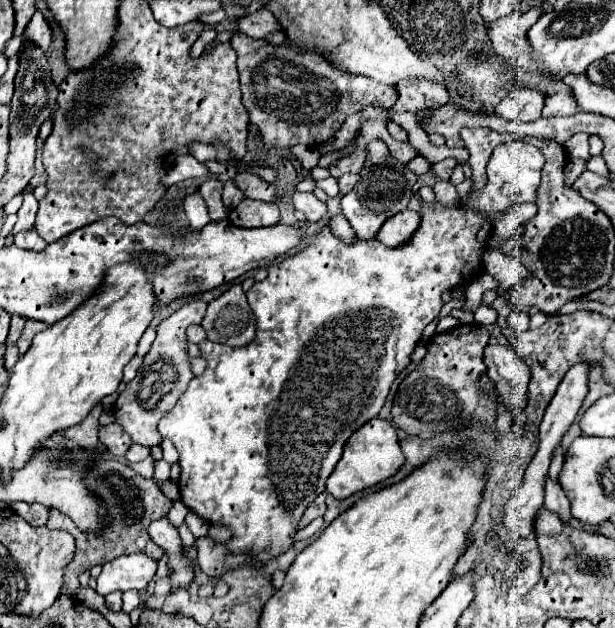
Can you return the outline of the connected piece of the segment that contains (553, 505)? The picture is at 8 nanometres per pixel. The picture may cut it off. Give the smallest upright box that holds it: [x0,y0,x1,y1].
[543,475,571,523]

